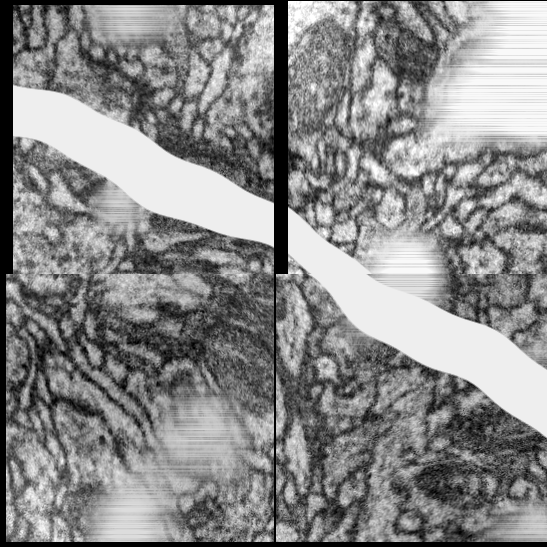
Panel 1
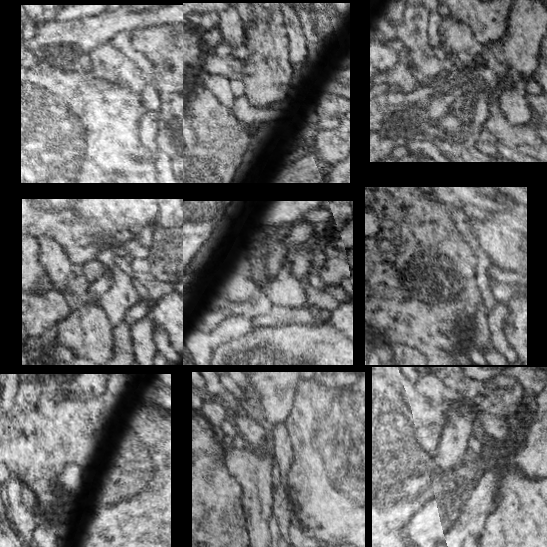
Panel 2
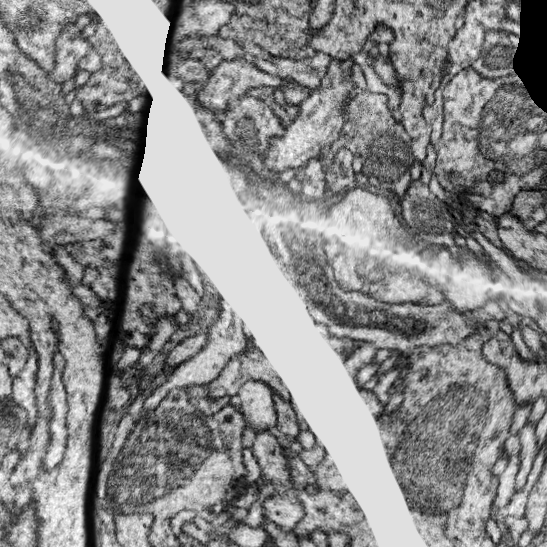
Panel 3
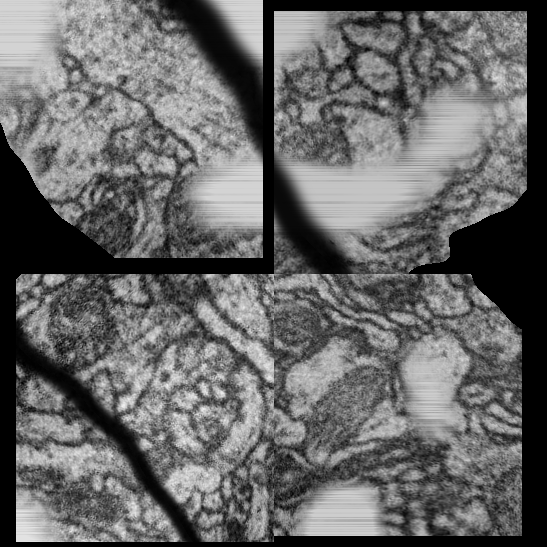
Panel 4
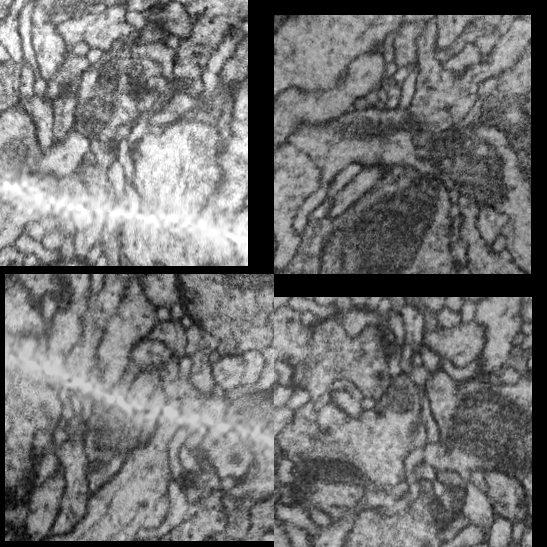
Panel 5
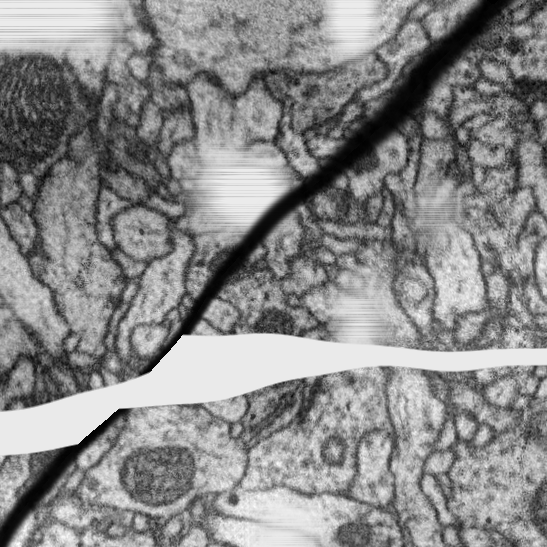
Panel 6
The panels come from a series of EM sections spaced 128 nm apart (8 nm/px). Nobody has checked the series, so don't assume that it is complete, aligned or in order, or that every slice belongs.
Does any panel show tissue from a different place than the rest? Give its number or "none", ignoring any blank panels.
6

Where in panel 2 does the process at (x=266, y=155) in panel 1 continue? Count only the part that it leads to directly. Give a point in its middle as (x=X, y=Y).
(x=276, y=386)

